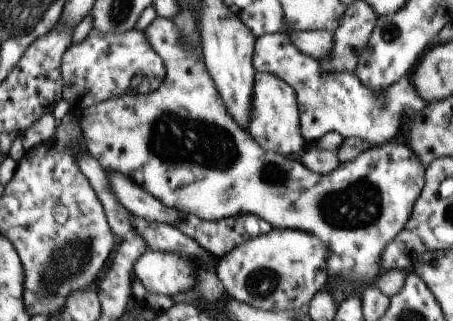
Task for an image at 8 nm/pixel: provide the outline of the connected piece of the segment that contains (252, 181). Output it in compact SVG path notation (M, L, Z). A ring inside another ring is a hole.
M155 17L145 27L143 32L146 36L146 41L148 41L148 45L152 47L152 51L158 55L160 61L163 63L165 69L164 79L162 79L160 87L158 87L156 91L148 93L148 95L124 94L120 95L120 97L114 97L95 103L79 111L78 127L80 128L82 137L84 137L84 143L86 143L88 153L90 153L106 171L118 171L120 175L130 177L136 185L140 185L146 193L156 198L162 205L177 209L181 211L181 213L190 213L202 220L220 220L246 213L246 215L257 215L260 219L269 223L272 228L290 229L296 227L298 230L310 232L314 237L318 237L320 241L323 241L327 247L326 273L328 273L330 279L334 279L334 287L327 291L332 295L332 299L334 299L336 305L346 298L348 293L352 293L356 287L362 287L362 285L366 285L366 283L369 285L374 283L374 279L380 273L380 255L382 255L382 251L384 251L388 242L392 241L394 236L404 227L404 223L406 223L408 217L410 217L412 205L414 205L414 201L416 201L420 191L422 191L425 168L422 167L415 153L403 140L392 140L382 145L371 146L370 151L363 151L356 159L352 159L352 161L339 163L339 166L335 167L330 173L320 175L312 173L312 171L308 171L306 167L302 167L300 160L296 161L296 159L290 159L290 157L287 156L271 151L264 151L264 149L248 135L248 132L232 121L232 117L226 113L226 107L224 107L224 103L222 103L222 99L220 99L220 95L218 95L218 91L216 91L216 87L214 87L214 83L212 83L212 79L210 79L206 67L204 67L201 47L192 47L190 43L184 43L182 37L180 37L180 31L174 27L174 23L169 19Z

